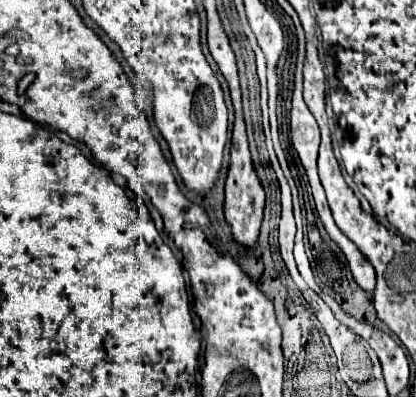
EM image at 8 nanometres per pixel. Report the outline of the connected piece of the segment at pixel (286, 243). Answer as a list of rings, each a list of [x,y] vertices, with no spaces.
[[[286,180],[280,182],[280,190],[282,190],[282,216],[280,216],[280,254],[282,260],[286,262],[286,268],[290,272],[290,276],[294,278],[294,282],[298,284],[298,288],[304,286],[304,280],[296,268],[294,256],[292,256],[292,248],[294,248],[294,236],[296,236],[296,222],[294,222],[294,214],[292,214],[292,196],[290,196],[290,186]]]

